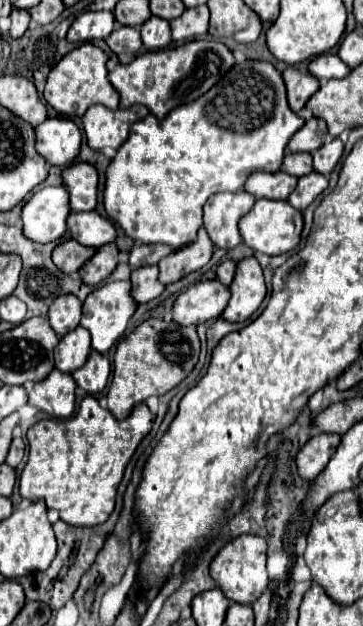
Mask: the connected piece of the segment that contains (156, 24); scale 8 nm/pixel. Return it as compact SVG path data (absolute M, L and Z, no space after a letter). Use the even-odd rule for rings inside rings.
M149 17L141 27L141 39L149 51L169 47L171 45L171 27L161 17Z

